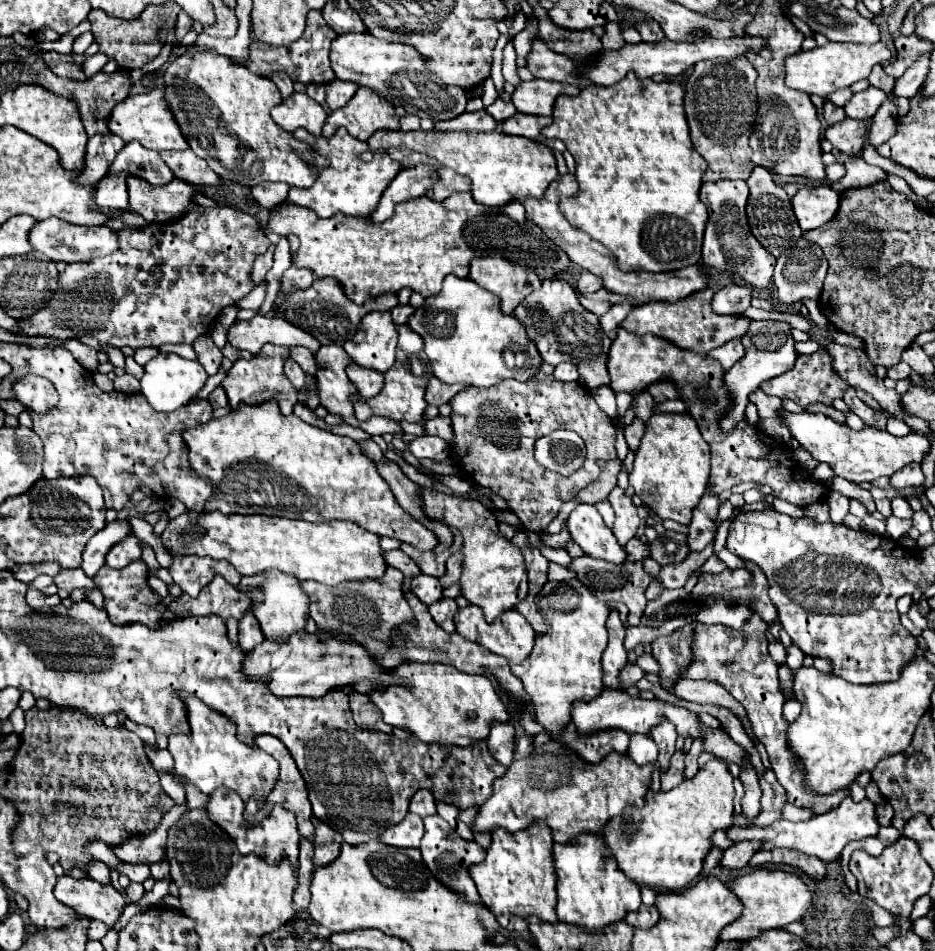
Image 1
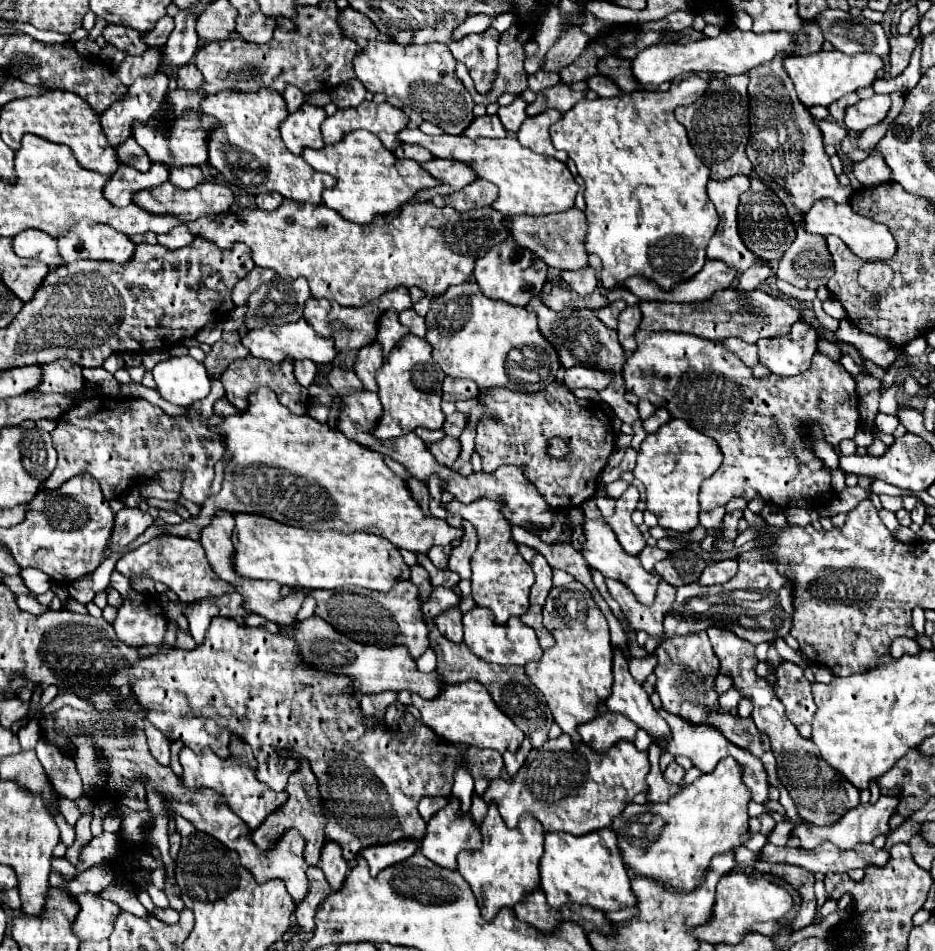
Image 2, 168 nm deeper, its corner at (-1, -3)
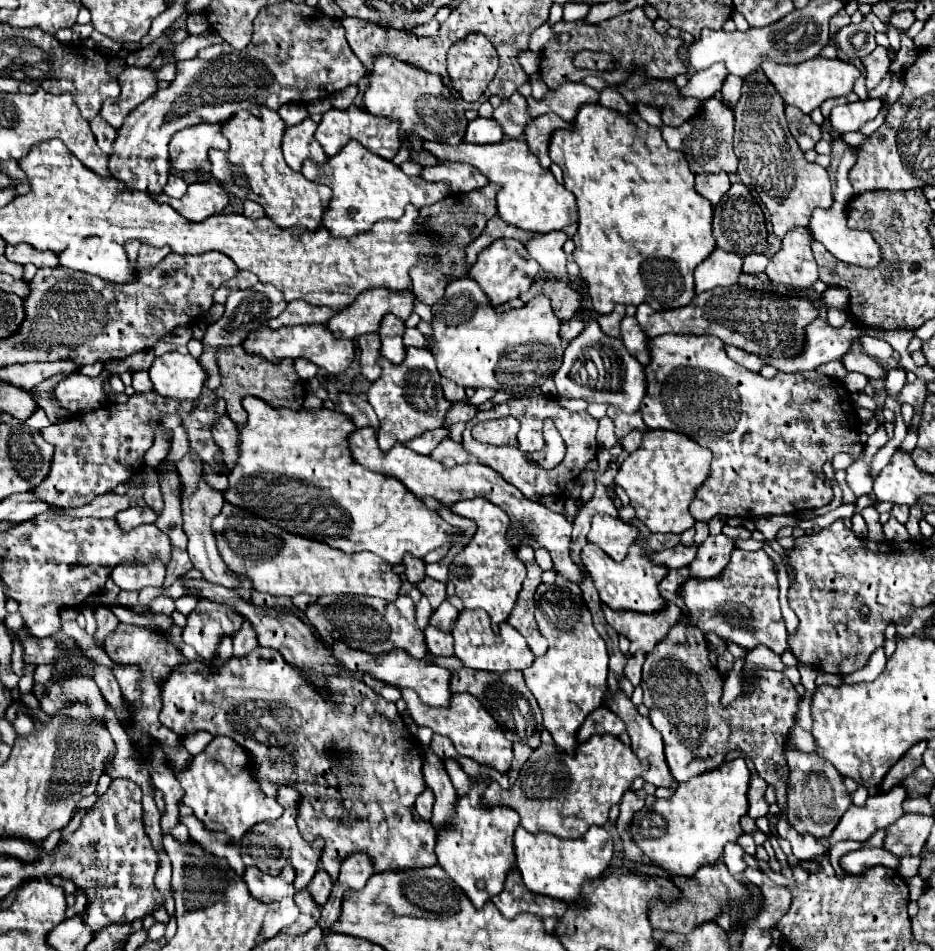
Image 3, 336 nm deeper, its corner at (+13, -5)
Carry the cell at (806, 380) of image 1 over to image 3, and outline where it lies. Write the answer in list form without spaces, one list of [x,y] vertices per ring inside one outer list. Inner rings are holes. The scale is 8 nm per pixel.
[[[650,337],[648,355],[650,363],[644,367],[646,397],[640,405],[646,427],[684,433],[714,453],[710,475],[696,489],[696,497],[690,503],[690,513],[694,519],[710,521],[714,515],[736,515],[744,519],[796,515],[800,511],[824,507],[832,501],[832,489],[822,481],[822,465],[836,453],[846,451],[858,459],[862,451],[856,411],[852,411],[850,393],[840,381],[834,381],[828,375],[822,375],[820,379],[818,371],[776,373],[776,377],[764,379],[758,373],[736,365],[726,355],[724,343],[718,337]]]

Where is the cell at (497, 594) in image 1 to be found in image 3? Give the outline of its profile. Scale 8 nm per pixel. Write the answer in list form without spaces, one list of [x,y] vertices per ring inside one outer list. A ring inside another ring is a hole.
[[[486,497],[458,501],[452,505],[452,511],[472,519],[478,525],[478,531],[474,533],[472,541],[458,555],[454,555],[454,561],[450,563],[450,581],[454,583],[456,595],[462,599],[464,607],[484,609],[492,619],[492,627],[496,629],[496,625],[506,621],[512,613],[522,589],[522,581],[526,577],[524,563],[516,557],[514,549],[506,541],[508,515],[500,507],[492,505],[492,501]]]

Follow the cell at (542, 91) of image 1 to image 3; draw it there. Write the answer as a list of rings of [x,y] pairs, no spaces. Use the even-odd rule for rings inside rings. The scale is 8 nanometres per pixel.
[[[562,83],[556,89],[550,89],[544,99],[528,99],[530,117],[538,117],[542,113],[556,113],[564,121],[572,121],[580,103],[596,103],[598,91],[582,85],[582,83]]]

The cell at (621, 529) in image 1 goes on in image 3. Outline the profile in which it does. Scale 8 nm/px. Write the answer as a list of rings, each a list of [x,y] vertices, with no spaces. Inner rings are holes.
[[[606,513],[594,515],[592,529],[588,533],[588,541],[598,545],[614,561],[622,561],[628,555],[628,549],[632,547],[636,537],[638,537],[636,527]]]

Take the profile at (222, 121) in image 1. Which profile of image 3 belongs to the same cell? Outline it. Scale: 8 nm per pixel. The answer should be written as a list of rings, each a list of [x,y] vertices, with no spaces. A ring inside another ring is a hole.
[[[260,107],[260,115],[252,115],[248,111],[238,111],[230,119],[222,121],[222,133],[230,141],[228,151],[212,149],[208,153],[210,159],[210,175],[222,183],[226,193],[238,199],[252,199],[266,209],[266,215],[282,227],[302,225],[306,229],[318,229],[320,217],[330,201],[330,189],[326,185],[318,185],[308,181],[302,173],[292,171],[280,151],[280,141],[286,125],[280,121],[280,115],[268,107]]]

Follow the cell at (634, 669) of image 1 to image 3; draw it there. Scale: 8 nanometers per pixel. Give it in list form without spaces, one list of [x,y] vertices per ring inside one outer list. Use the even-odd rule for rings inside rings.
[[[634,653],[626,667],[624,667],[624,675],[632,681],[632,685],[638,685],[640,683],[640,677],[642,677],[642,663],[644,663],[644,657],[646,653]]]

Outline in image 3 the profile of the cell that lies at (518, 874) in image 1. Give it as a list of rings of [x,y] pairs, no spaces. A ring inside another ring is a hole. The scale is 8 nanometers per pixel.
[[[490,779],[472,781],[468,795],[458,799],[456,825],[452,825],[452,829],[444,829],[436,843],[438,865],[468,895],[476,909],[486,905],[504,889],[506,875],[516,867],[514,831],[520,825],[518,813],[508,807],[482,807],[482,795],[488,781]]]

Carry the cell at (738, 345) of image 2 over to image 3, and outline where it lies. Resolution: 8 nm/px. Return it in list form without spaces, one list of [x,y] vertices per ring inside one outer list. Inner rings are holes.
[[[726,345],[726,353],[732,361],[736,361],[738,365],[750,369],[750,371],[760,371],[760,367],[764,365],[764,359],[762,357],[756,357],[752,353],[744,353],[742,349],[736,349],[732,345]]]

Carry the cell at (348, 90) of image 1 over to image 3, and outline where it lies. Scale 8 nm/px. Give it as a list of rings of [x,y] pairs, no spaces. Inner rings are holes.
[[[348,87],[348,89],[342,89],[340,93],[334,93],[332,95],[332,107],[336,109],[348,109],[354,101],[354,97],[358,95],[358,87]]]

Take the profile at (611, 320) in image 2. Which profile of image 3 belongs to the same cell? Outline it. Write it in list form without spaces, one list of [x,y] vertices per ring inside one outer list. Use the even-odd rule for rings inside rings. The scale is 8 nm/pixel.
[[[616,305],[612,313],[598,317],[598,325],[600,325],[600,329],[602,329],[606,335],[610,335],[610,337],[620,337],[620,327],[618,327],[618,325],[620,325],[620,319],[622,319],[622,317],[624,317],[624,305]]]

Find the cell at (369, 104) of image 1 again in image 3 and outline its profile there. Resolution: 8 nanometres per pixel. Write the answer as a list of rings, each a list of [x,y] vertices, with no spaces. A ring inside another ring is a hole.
[[[350,105],[348,109],[340,111],[340,109],[330,109],[322,115],[322,121],[314,133],[316,141],[322,145],[324,153],[328,157],[332,157],[334,153],[338,153],[350,139],[356,139],[360,143],[366,145],[366,149],[370,149],[372,153],[384,157],[384,159],[394,159],[394,155],[398,153],[400,149],[400,141],[398,141],[398,129],[400,129],[400,123],[398,121],[392,121],[388,117],[376,117],[372,113],[368,113],[366,109],[362,107],[356,107],[356,105]]]

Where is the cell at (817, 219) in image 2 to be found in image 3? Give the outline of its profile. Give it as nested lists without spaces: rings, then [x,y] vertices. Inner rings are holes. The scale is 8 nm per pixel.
[[[834,203],[828,209],[814,209],[810,215],[810,225],[808,225],[812,237],[820,241],[838,261],[858,265],[858,267],[876,267],[880,263],[880,245],[868,231],[860,229],[850,229],[846,225],[846,205]]]

